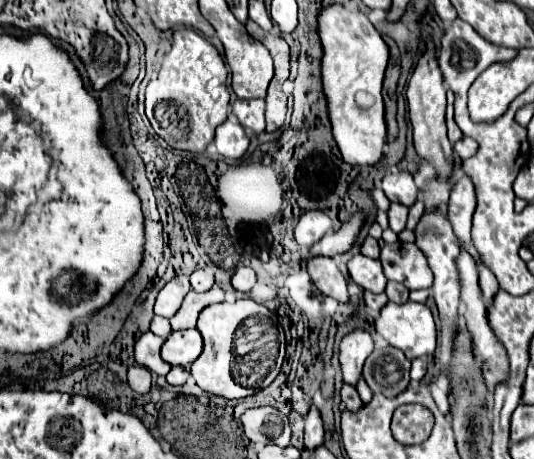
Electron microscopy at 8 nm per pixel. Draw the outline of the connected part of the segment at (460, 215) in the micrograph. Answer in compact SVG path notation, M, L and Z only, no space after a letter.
M459 175L451 189L451 199L449 199L449 211L447 217L453 225L455 235L461 239L461 243L477 257L477 251L471 245L472 216L476 208L475 185L467 175Z

